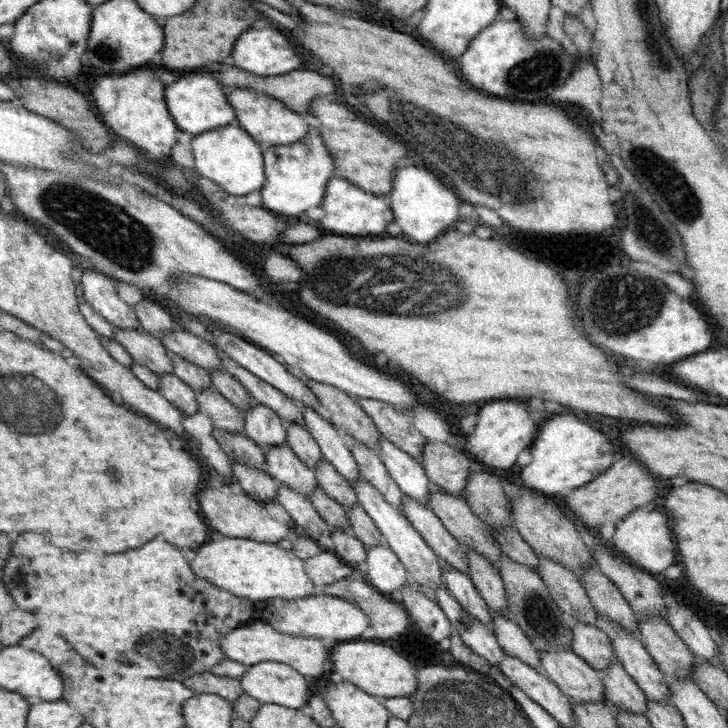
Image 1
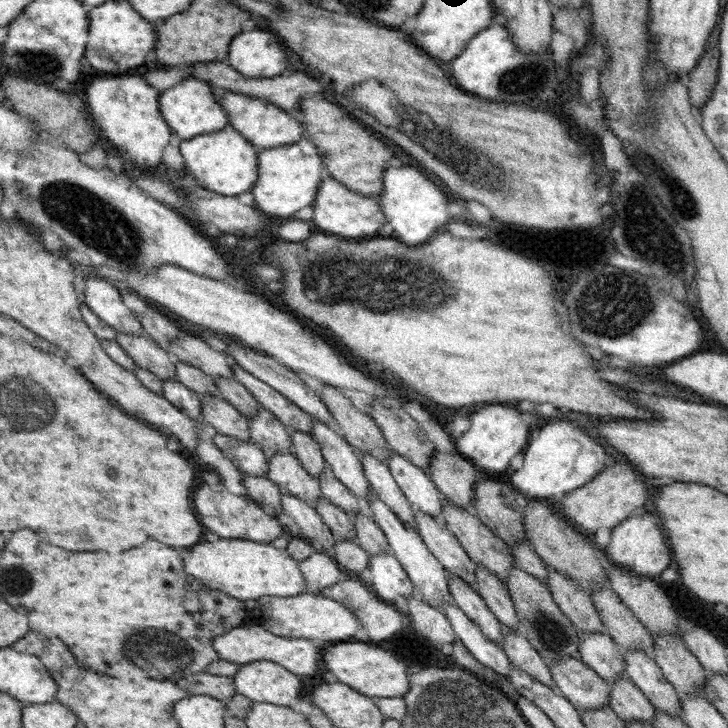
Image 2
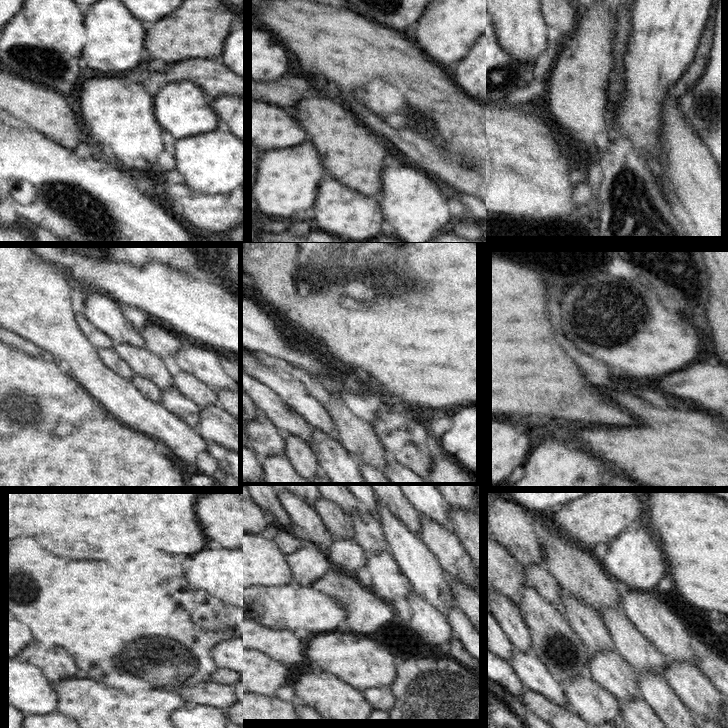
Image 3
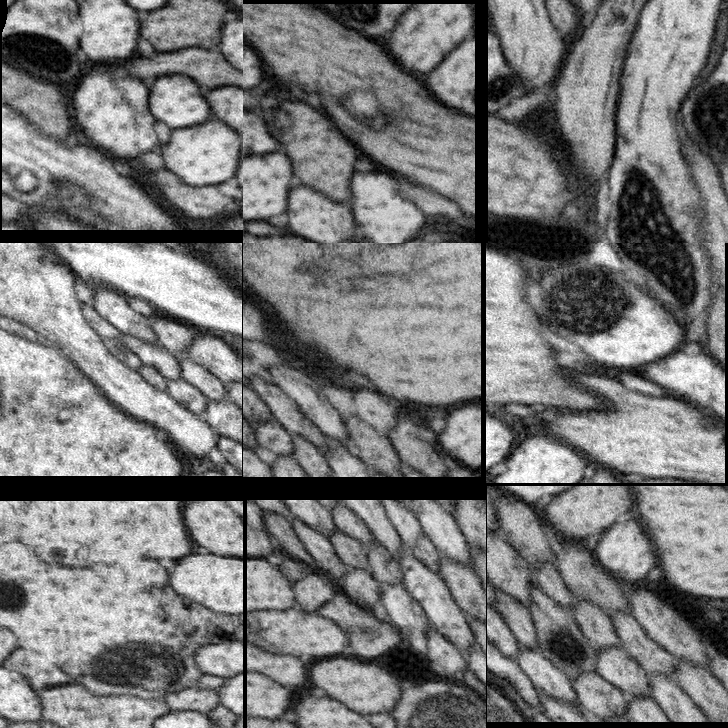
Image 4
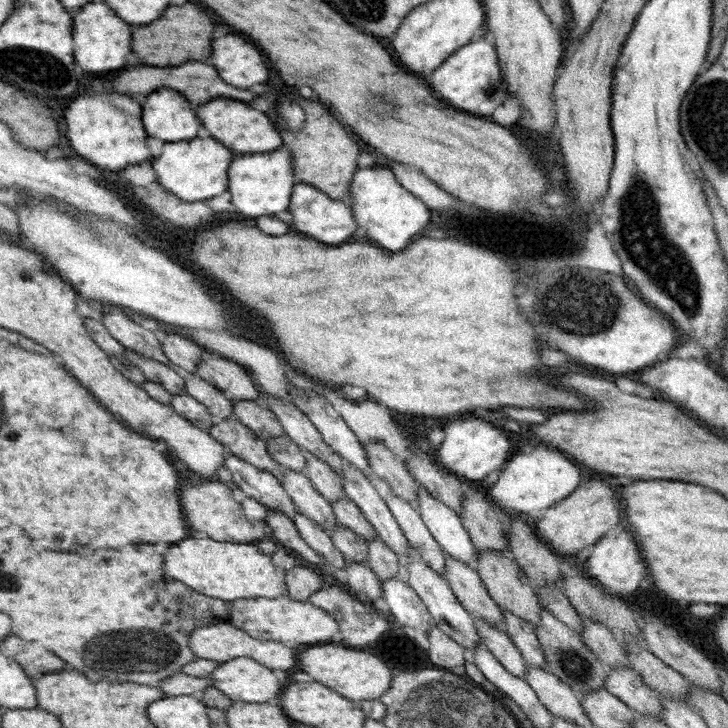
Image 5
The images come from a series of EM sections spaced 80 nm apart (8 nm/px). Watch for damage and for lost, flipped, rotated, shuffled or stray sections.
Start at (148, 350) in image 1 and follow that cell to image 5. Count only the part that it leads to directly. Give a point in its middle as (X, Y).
(163, 374)

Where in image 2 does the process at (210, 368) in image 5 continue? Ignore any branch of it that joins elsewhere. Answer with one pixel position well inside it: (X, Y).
(196, 351)

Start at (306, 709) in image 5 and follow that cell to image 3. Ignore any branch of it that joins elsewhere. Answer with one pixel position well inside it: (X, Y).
(335, 701)

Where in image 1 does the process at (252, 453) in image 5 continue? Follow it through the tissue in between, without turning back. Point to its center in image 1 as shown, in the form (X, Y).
(224, 416)

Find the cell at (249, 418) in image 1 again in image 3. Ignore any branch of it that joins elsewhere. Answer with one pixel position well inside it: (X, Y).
(263, 437)

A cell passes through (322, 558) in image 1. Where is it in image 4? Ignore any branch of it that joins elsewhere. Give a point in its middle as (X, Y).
(315, 590)

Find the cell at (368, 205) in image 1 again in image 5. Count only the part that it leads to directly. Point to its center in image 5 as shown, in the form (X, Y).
(313, 215)

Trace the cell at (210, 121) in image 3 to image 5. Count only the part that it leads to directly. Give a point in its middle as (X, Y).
(168, 117)

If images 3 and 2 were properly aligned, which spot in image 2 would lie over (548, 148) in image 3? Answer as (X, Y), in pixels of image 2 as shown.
(556, 155)

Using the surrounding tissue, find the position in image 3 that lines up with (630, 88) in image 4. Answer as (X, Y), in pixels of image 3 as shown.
(620, 81)

